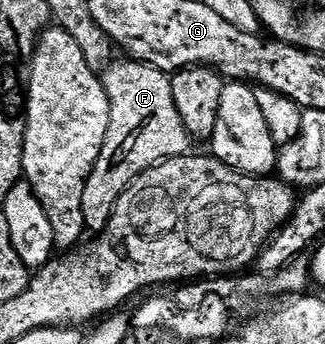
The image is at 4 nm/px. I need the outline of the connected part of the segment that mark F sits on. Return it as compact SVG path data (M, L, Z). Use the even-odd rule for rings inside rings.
M125 58L125 61L114 62L103 73L105 93L109 99L109 125L107 138L103 142L103 150L99 150L99 158L87 178L87 186L83 186L83 222L90 233L100 234L109 224L109 215L119 202L123 190L139 174L148 168L160 164L162 160L170 160L176 156L190 155L191 137L183 126L183 118L179 118L179 110L175 110L175 98L171 95L171 82L166 73L160 72L150 64L142 64L140 60Z

